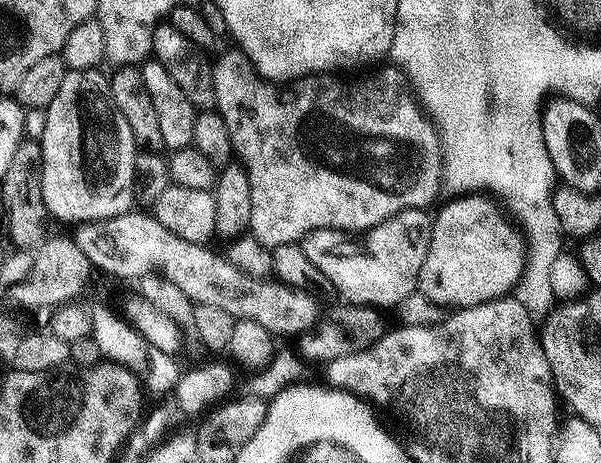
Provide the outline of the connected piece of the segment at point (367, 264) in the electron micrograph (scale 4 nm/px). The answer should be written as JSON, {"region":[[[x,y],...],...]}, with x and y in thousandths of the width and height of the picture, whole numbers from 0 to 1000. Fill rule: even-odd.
{"region":[[[681,449],[647,467],[624,492],[609,495],[601,514],[591,514],[559,492],[516,492],[511,510],[499,518],[499,533],[512,557],[512,566],[519,566],[519,575],[526,575],[526,583],[532,583],[539,600],[546,600],[551,624],[557,633],[562,629],[576,646],[571,650],[577,659],[614,661],[631,670],[654,667],[666,652],[672,652],[672,644],[679,644],[679,635],[691,631],[696,620],[699,575],[705,575],[705,549],[712,549],[717,482],[719,467],[714,456]]]}

